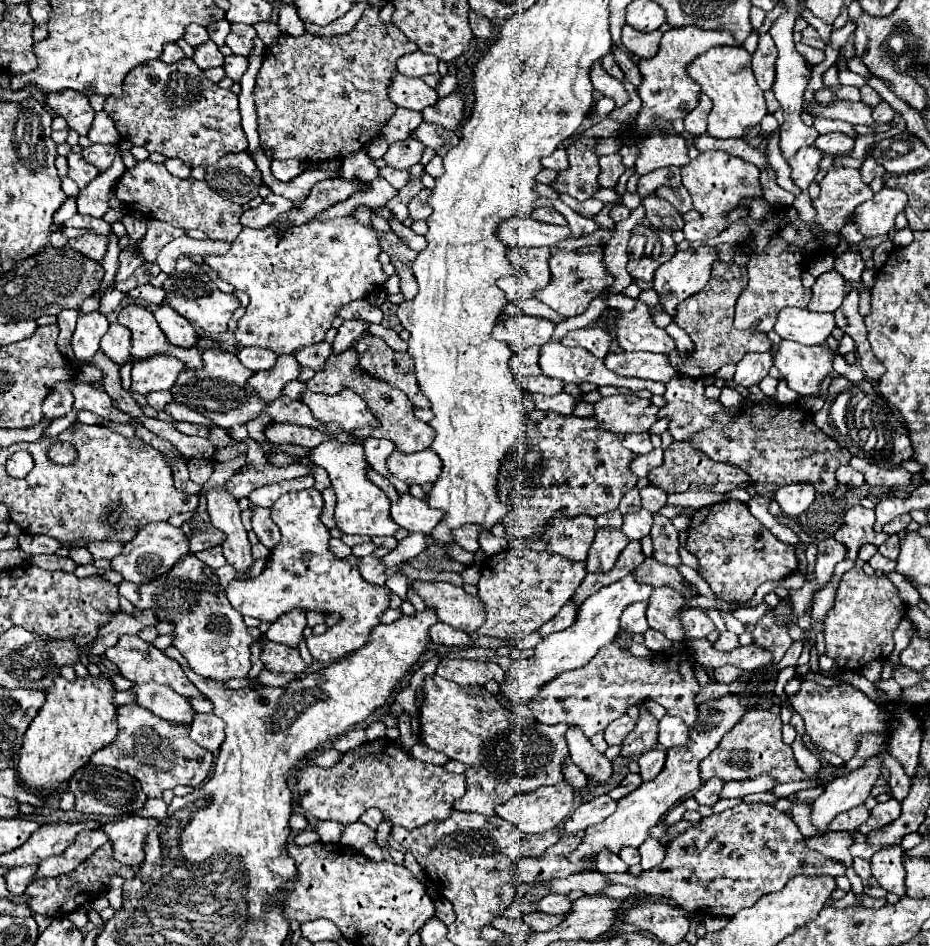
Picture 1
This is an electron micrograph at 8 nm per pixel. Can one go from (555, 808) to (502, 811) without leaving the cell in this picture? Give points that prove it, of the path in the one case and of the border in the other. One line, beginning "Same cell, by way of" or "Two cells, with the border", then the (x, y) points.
Same cell, by way of (529, 814)

